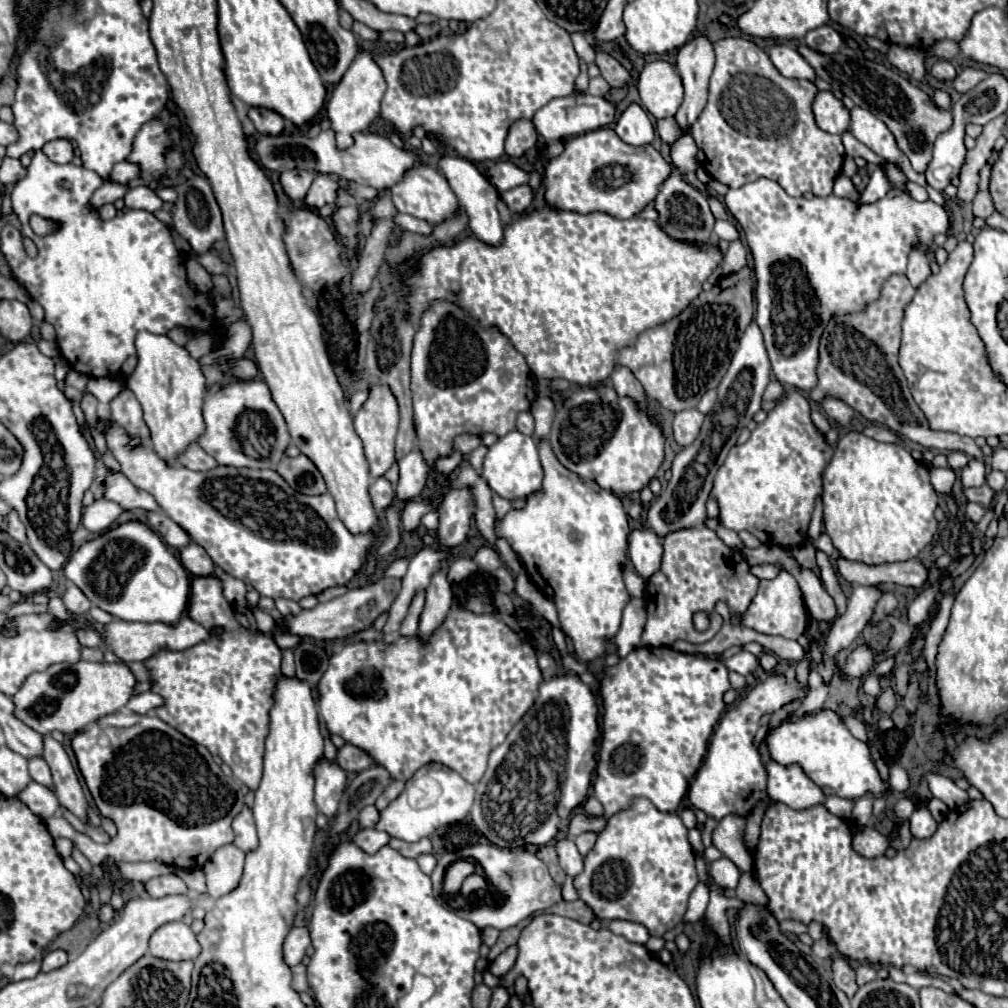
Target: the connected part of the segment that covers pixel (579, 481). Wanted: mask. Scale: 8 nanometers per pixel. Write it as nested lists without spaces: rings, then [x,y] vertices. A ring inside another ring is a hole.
[[[541,439],[537,447],[545,473],[543,487],[541,491],[527,497],[523,509],[511,509],[503,517],[503,521],[495,525],[495,533],[509,541],[537,589],[553,599],[559,613],[559,627],[573,641],[577,657],[583,661],[593,661],[599,655],[603,655],[607,643],[617,635],[623,607],[629,603],[629,593],[623,583],[629,517],[617,495],[613,495],[607,489],[601,489],[595,481],[583,479],[567,467],[563,467],[559,459],[555,459],[555,453],[551,451],[547,439]]]

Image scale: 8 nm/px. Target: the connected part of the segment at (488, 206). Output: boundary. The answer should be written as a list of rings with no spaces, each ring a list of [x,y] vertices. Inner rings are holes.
[[[443,153],[439,157],[439,169],[441,169],[443,177],[447,179],[449,187],[453,189],[453,193],[457,195],[463,211],[467,211],[467,219],[469,219],[467,225],[469,225],[471,235],[475,239],[479,239],[481,243],[487,243],[491,247],[499,247],[503,243],[503,223],[497,213],[497,201],[499,201],[497,187],[491,185],[489,179],[485,175],[481,175],[469,159],[463,159],[455,153]]]

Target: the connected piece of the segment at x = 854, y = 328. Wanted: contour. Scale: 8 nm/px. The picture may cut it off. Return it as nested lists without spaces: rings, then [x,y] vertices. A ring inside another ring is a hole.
[[[893,275],[885,281],[881,297],[867,305],[865,311],[853,315],[833,317],[821,337],[817,387],[809,393],[809,399],[821,403],[825,397],[835,397],[859,411],[867,421],[881,423],[891,431],[919,443],[927,449],[961,451],[969,457],[983,459],[983,451],[971,437],[957,433],[943,433],[929,429],[923,411],[915,405],[907,379],[897,363],[903,311],[911,303],[915,289],[905,275]]]

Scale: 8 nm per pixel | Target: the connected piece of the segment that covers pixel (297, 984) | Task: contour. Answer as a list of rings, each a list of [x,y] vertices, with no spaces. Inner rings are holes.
[[[303,963],[293,967],[293,989],[299,991],[299,993],[309,989],[309,985],[307,985],[307,967]]]

